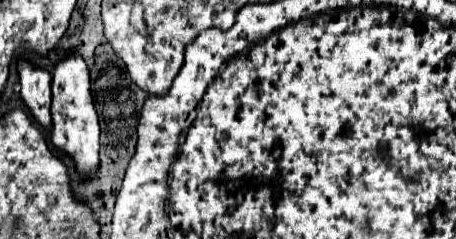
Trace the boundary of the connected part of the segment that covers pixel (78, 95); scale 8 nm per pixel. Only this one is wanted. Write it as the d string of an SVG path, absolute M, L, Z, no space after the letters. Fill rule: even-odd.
M76 52L62 58L54 68L52 80L52 144L64 150L76 162L78 172L92 174L98 170L98 136L100 124L90 94L90 70L84 58Z

